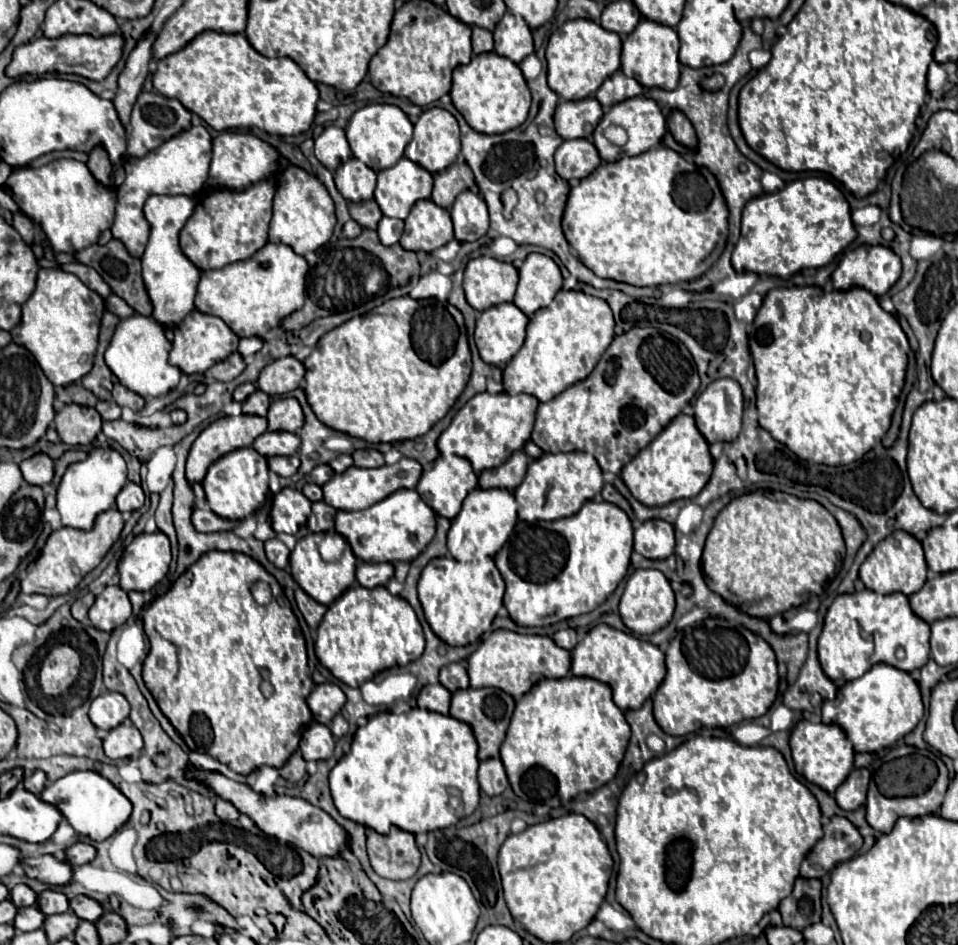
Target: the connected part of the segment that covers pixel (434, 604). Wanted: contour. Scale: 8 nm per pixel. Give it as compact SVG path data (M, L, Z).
M479 551L473 563L459 563L453 557L437 557L423 569L417 584L418 598L433 633L447 645L469 645L489 631L497 611L503 605L505 591L505 581L495 567L494 559L495 555L489 557L487 551Z

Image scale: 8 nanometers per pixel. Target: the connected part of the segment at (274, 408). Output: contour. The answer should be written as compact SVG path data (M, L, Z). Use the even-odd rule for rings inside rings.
M295 397L273 401L267 413L269 431L291 431L297 433L303 427L303 409Z

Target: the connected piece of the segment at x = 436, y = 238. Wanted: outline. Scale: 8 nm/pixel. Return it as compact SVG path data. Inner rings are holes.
M423 199L415 203L413 211L405 219L405 233L399 243L409 251L431 253L451 239L455 237L449 211L435 205L431 199Z

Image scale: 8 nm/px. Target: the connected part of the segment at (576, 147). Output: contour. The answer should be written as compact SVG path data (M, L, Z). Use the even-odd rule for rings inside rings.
M567 139L555 153L555 167L563 179L583 179L599 165L601 157L587 139Z

